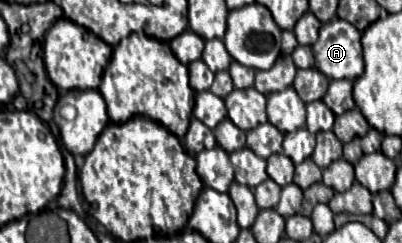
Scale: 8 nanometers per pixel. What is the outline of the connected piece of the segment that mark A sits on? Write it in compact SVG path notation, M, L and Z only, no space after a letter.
M329 20L319 30L319 40L313 44L315 68L331 80L357 80L363 74L361 32L341 20Z

